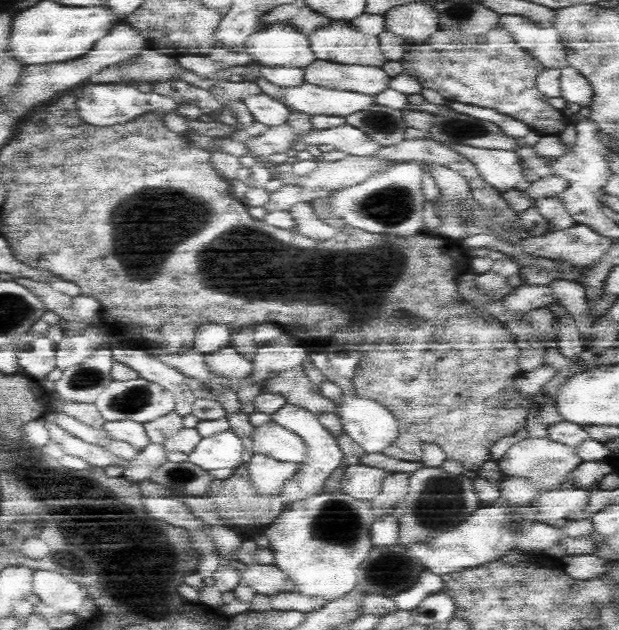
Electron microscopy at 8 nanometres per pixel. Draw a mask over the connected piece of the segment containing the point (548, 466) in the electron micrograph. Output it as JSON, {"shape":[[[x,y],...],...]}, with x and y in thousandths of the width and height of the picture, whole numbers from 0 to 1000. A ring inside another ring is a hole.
{"shape":[[[853,695],[853,698],[843,698],[837,705],[830,705],[817,724],[805,733],[808,746],[814,749],[814,759],[824,759],[824,756],[843,756],[843,759],[853,759],[859,762],[863,768],[869,768],[872,775],[882,771],[882,775],[901,775],[901,768],[908,768],[914,762],[914,756],[937,740],[937,730],[934,727],[934,714],[924,711],[924,708],[914,708],[908,702],[895,702],[889,695]]]}

